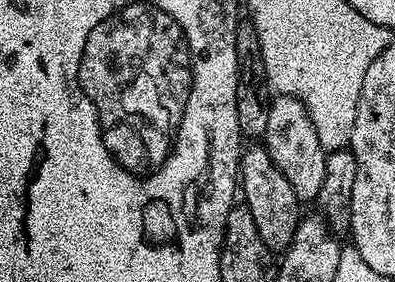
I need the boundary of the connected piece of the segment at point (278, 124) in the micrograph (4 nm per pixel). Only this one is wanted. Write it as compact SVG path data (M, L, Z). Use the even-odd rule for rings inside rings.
M284 94L271 101L264 145L276 168L288 176L288 184L292 184L292 192L296 192L299 203L313 203L324 184L328 152L320 144L320 136L316 136L316 128L300 100Z

